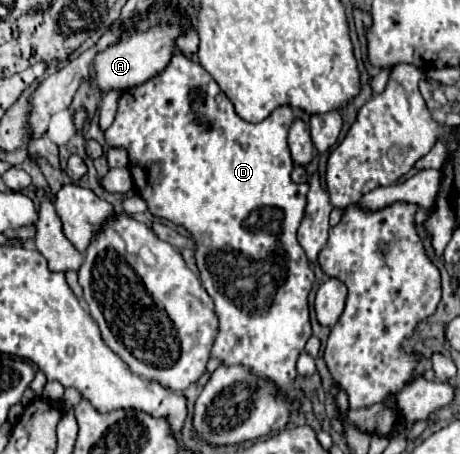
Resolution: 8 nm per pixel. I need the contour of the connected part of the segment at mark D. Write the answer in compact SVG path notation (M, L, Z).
M176 52L170 58L170 64L160 74L156 74L150 80L146 80L144 84L134 86L134 88L128 88L128 90L124 90L120 94L116 118L114 118L112 126L104 132L108 146L120 146L120 148L108 148L106 150L108 166L110 168L126 166L128 164L128 156L130 156L130 164L128 166L130 166L132 178L134 178L134 188L148 202L148 210L154 216L160 216L164 220L170 220L170 222L178 224L178 226L184 226L190 234L194 234L194 240L198 244L194 256L196 256L196 262L198 262L200 280L202 280L206 292L210 294L210 298L214 300L214 312L216 312L216 316L220 320L218 334L216 334L216 340L212 344L210 356L212 358L218 358L226 366L230 366L230 364L246 366L252 374L270 380L280 394L284 394L286 388L294 382L294 378L296 378L296 360L298 360L298 356L300 356L306 340L312 336L310 316L308 316L308 294L310 294L312 284L314 284L314 272L312 272L312 266L308 264L308 258L306 258L302 246L296 240L296 230L298 230L298 226L302 222L304 208L306 208L308 184L296 184L290 178L290 172L294 168L294 162L292 162L290 150L286 146L286 136L288 136L288 130L290 130L290 124L292 122L294 122L294 114L292 114L292 108L290 106L278 106L266 120L262 120L258 124L252 124L252 122L242 120L234 112L234 106L228 100L228 96L214 82L214 78L198 62L186 58L182 52Z

